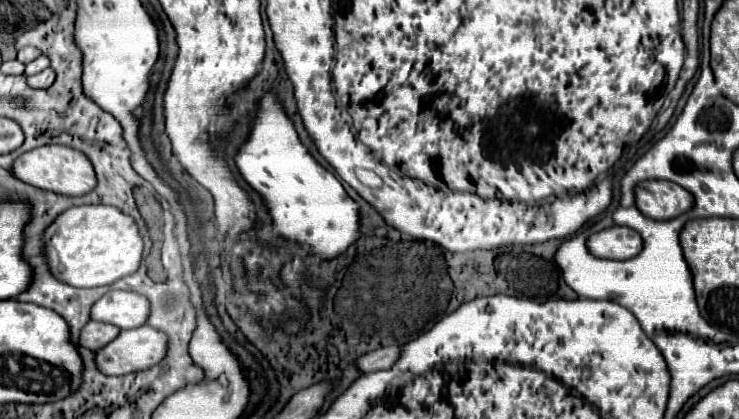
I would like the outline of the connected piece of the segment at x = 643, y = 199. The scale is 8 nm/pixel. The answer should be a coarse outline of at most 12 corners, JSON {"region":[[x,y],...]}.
{"region":[[641,181],[635,207],[651,219],[673,219],[693,197],[673,181]]}

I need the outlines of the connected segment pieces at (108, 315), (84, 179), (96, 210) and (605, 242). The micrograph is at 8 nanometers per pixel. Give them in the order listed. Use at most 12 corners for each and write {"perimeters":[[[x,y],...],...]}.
{"perimeters":[[[109,291],[91,307],[91,321],[141,327],[147,299]],[[63,145],[23,153],[11,175],[59,195],[85,195],[97,177]],[[107,205],[43,231],[53,277],[103,287],[137,271],[135,221]],[[613,225],[585,245],[601,259],[631,259],[643,243],[637,231]]]}

